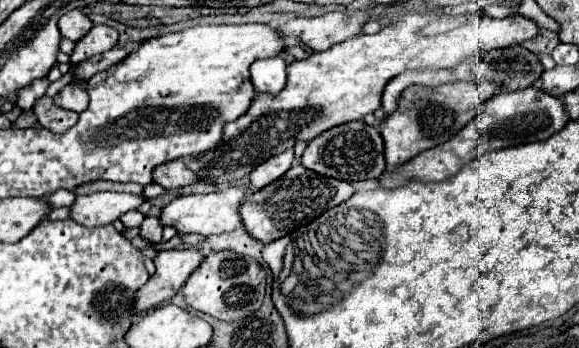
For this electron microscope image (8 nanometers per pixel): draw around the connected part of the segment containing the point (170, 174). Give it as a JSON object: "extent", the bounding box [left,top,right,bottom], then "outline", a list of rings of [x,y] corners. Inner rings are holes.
{"extent":[153,159,195,189],"outline":[[[173,159],[171,163],[161,163],[153,169],[153,181],[163,189],[179,189],[195,183],[195,175],[185,167],[183,159]]]}

